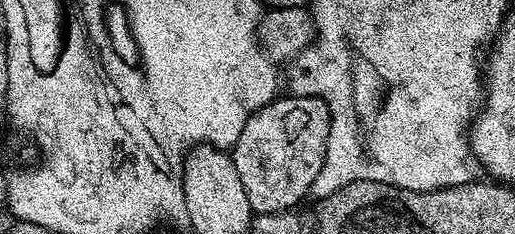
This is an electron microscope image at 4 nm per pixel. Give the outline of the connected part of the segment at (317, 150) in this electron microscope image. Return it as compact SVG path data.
M282 95L250 117L230 154L236 163L236 171L239 172L240 183L243 184L244 195L248 198L248 205L253 214L289 212L304 195L310 193L310 187L323 167L330 134L331 111L326 101L319 97Z

